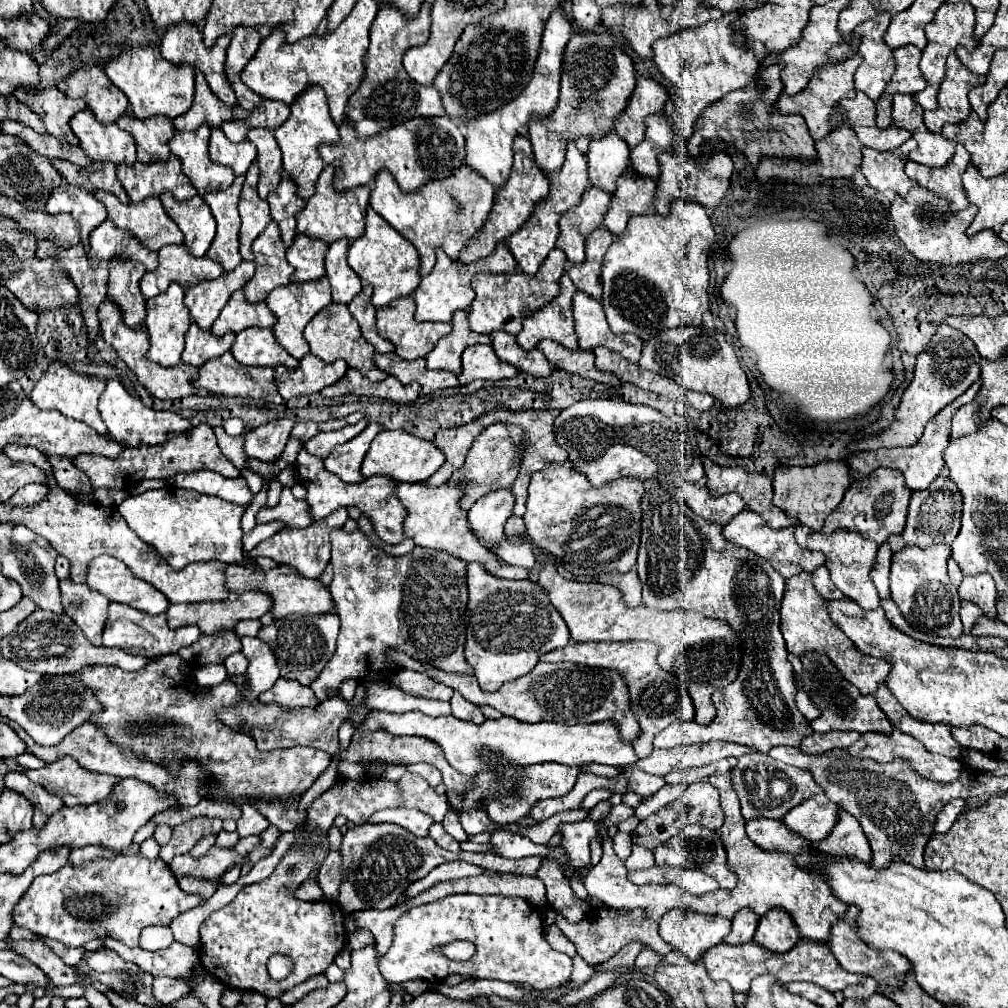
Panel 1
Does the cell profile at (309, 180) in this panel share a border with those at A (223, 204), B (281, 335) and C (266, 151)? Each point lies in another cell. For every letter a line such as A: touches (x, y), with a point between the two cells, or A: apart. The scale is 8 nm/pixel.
A: apart
B: apart
C: touches (280, 152)

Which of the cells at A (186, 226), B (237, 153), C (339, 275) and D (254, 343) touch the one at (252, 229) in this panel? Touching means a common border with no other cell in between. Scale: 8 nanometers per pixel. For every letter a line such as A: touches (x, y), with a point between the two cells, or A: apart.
A: apart
B: touches (249, 167)
C: apart
D: apart

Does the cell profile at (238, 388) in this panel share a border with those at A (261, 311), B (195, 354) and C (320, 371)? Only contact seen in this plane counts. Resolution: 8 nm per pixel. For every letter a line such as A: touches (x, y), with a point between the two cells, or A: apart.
A: apart
B: touches (214, 358)
C: touches (276, 385)

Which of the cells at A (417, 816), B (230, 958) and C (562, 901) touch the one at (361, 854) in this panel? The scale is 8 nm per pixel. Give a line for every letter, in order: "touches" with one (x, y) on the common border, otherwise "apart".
A: touches (398, 825)
B: touches (340, 908)
C: touches (539, 866)

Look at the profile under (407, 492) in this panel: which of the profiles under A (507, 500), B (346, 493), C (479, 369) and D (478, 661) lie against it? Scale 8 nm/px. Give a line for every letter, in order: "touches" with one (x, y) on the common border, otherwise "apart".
A: touches (485, 545)
B: touches (404, 509)
C: apart
D: touches (493, 575)

